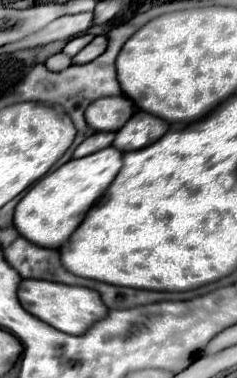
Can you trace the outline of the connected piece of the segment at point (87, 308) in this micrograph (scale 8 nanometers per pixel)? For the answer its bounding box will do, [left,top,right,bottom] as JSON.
[19,280,109,334]

